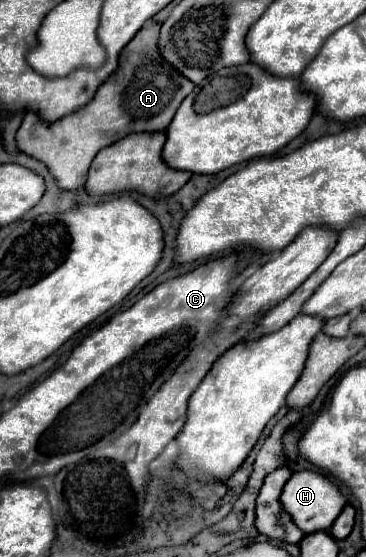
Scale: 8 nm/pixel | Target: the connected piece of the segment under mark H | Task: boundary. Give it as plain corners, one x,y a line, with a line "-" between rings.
299,471
289,477
289,481
283,487
283,493
279,497
283,511
293,519
293,523
305,533
317,533
317,531
329,531
333,521
339,517
339,513
345,507
345,497
339,493
339,489
325,477
313,471

